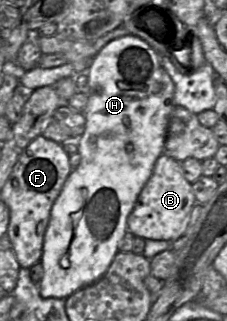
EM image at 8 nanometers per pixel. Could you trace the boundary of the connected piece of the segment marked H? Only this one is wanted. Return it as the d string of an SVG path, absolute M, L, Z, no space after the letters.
M133 34L116 38L107 43L94 57L87 75L89 93L84 113L86 126L78 145L81 161L76 169L71 170L60 194L56 198L51 208L48 226L44 234L43 253L40 261L44 274L38 284L40 295L44 299L66 299L76 291L95 283L106 273L115 255L120 251L119 242L128 230L127 219L137 201L138 195L151 177L156 160L160 155L164 154L169 115L174 107L174 83L172 79L159 63L155 50L144 40Z

